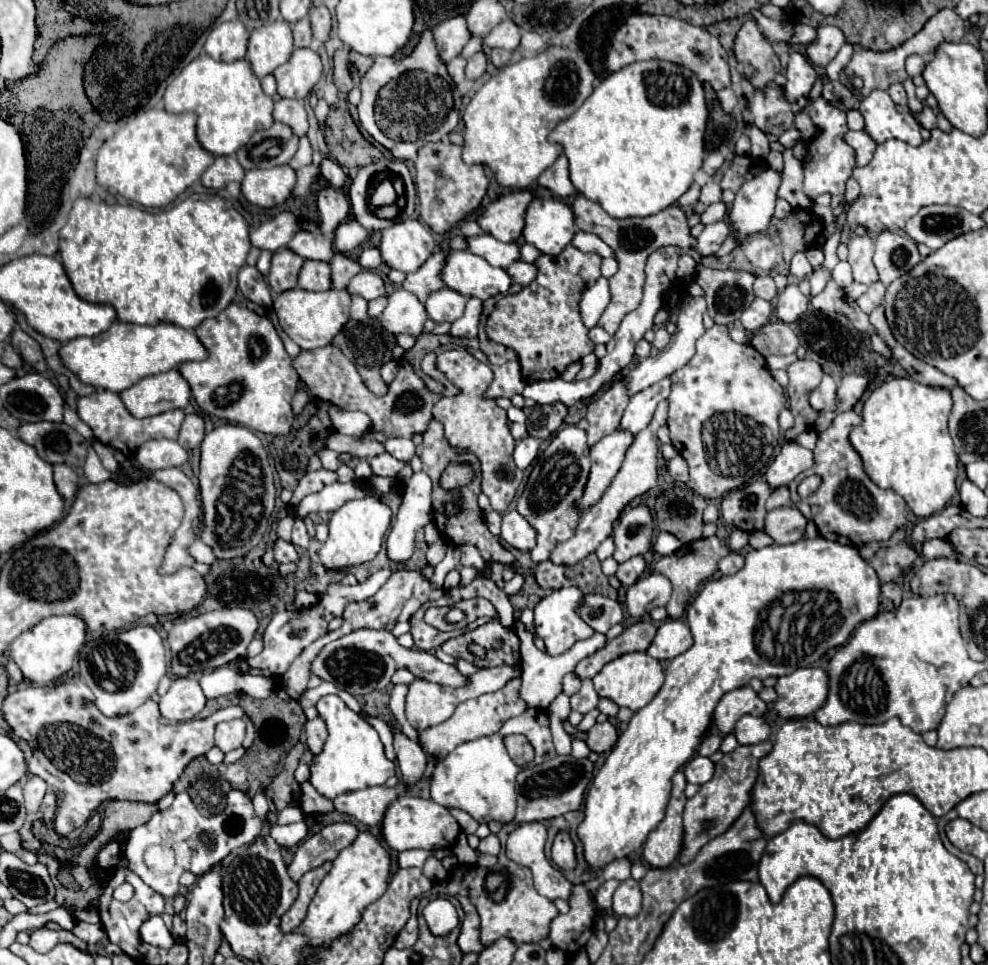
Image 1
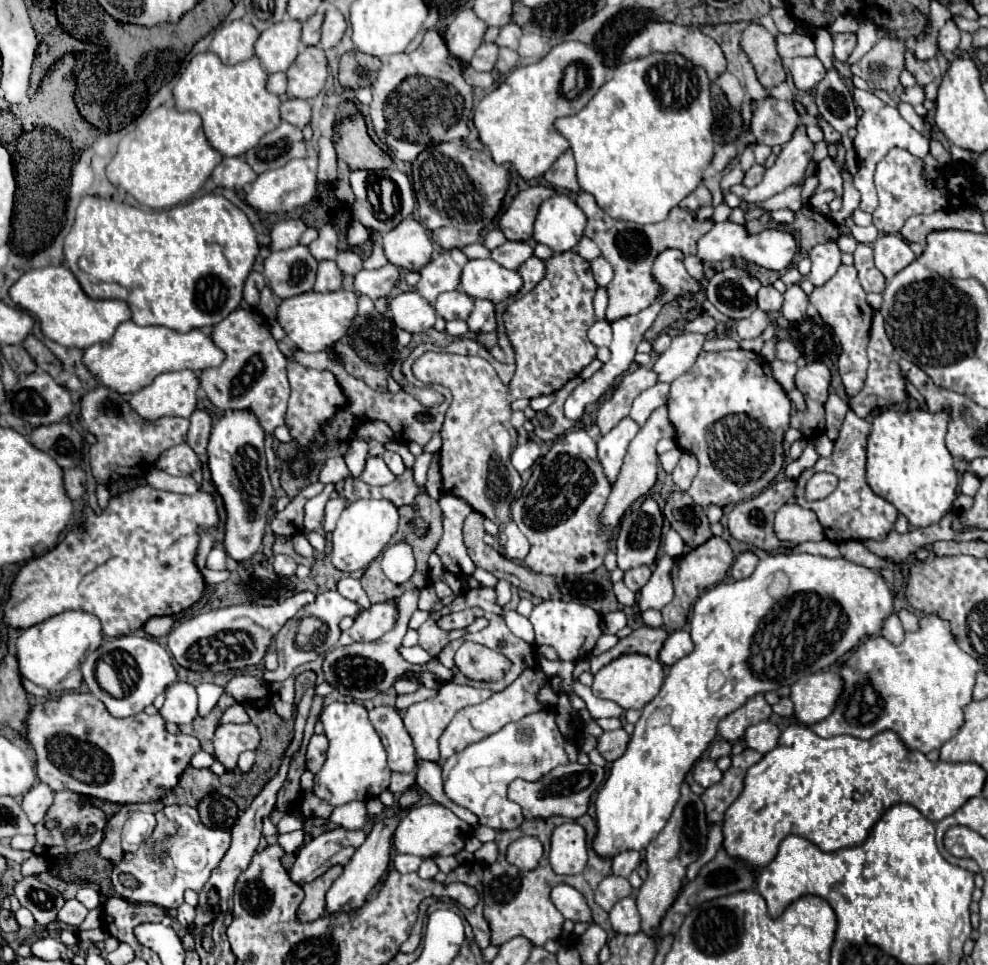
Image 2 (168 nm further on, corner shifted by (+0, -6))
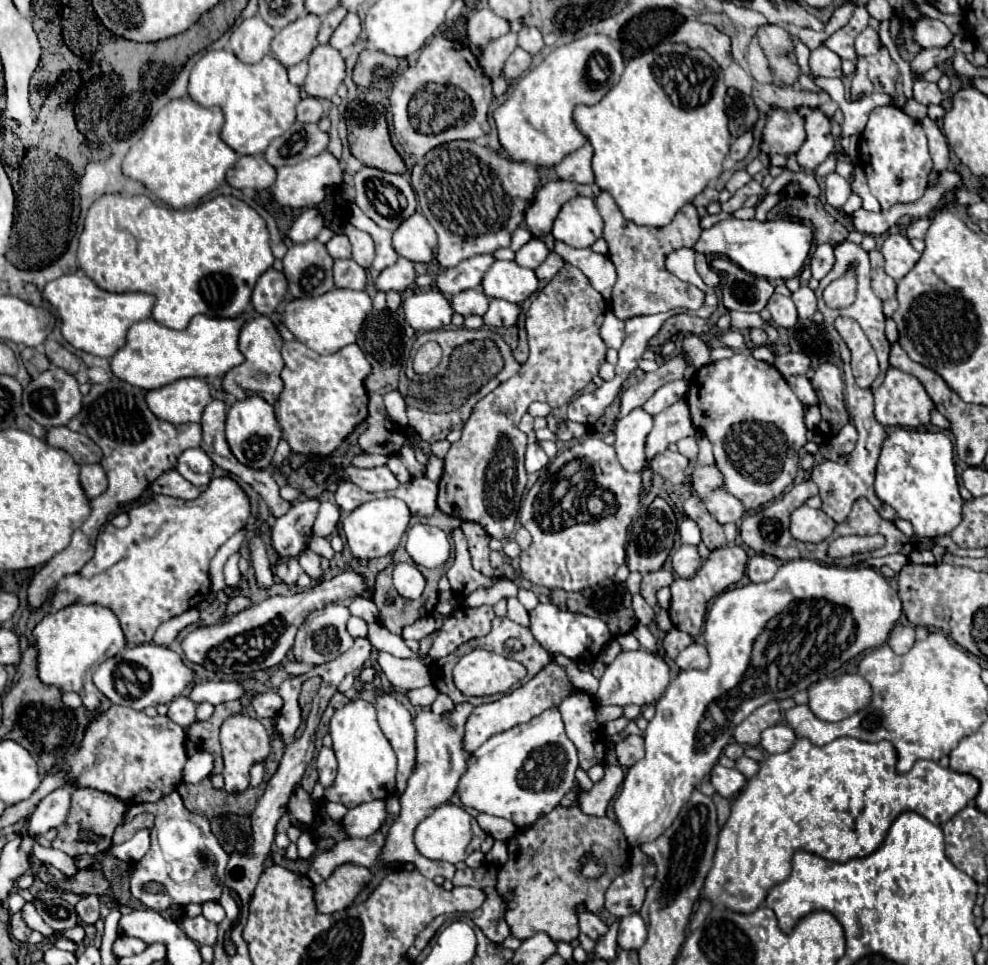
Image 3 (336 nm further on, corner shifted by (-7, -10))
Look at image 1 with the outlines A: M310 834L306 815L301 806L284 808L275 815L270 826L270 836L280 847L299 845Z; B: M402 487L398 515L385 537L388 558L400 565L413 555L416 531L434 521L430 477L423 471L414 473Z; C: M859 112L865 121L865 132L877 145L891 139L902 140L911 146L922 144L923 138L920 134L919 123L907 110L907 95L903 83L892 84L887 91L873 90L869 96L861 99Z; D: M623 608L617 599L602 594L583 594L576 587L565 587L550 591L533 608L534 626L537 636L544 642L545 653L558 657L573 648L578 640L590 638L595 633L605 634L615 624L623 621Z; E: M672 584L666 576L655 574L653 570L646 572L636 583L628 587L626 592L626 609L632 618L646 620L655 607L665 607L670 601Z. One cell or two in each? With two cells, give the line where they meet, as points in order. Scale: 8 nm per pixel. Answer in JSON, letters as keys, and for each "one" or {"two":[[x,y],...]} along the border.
{"A":{"two":[[305,819],[302,818],[298,821],[284,824],[273,821]]},"B":"one","C":{"two":[[887,91],[889,97],[898,107],[906,109]]},"D":{"two":[[583,594],[576,605],[576,612],[595,632]]},"E":"one"}

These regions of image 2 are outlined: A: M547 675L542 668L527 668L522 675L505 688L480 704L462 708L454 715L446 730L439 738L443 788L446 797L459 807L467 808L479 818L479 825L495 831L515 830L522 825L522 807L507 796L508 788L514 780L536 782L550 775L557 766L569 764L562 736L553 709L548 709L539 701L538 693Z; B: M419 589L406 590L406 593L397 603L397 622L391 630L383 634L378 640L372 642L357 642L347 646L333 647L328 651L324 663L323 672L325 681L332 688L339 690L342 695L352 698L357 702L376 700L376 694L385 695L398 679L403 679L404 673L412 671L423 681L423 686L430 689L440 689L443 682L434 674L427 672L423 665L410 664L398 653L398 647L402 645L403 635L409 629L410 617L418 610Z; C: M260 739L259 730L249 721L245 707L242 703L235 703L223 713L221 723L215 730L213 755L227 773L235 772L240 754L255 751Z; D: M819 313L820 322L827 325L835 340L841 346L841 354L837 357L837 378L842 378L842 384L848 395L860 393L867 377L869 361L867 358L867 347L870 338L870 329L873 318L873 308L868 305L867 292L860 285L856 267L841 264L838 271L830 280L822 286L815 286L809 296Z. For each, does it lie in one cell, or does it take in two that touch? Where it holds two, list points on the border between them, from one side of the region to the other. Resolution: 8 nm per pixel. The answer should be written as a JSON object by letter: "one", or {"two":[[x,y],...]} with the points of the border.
{"A":{"two":[[545,708],[506,723],[494,732],[466,745],[442,761]]},"B":"one","C":{"two":[[249,721],[235,722],[221,723]]},"D":"one"}

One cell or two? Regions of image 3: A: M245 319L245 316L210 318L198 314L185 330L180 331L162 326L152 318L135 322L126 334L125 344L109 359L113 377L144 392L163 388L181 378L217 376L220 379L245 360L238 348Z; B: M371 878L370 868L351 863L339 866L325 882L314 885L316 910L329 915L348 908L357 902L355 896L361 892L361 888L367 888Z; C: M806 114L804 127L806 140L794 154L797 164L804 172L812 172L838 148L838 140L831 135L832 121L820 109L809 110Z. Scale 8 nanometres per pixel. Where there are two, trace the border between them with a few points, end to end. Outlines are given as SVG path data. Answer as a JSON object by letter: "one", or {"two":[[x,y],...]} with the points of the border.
{"A":"one","B":"one","C":"one"}

